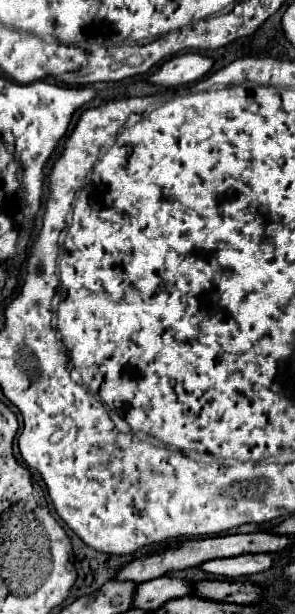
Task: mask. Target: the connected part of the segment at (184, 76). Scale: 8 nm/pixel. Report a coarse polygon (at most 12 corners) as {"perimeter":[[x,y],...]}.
{"perimeter":[[198,52],[164,62],[150,82],[180,86],[198,82],[214,60]]}

